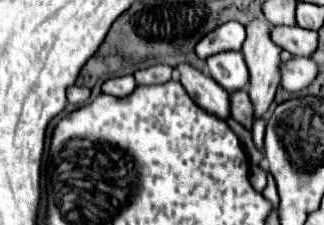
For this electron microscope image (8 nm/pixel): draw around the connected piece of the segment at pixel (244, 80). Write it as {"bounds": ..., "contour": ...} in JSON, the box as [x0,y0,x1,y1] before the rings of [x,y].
{"bounds":[206,52,248,92],"contour":[[[220,52],[206,58],[210,76],[228,92],[248,86],[248,68],[240,52]]]}

